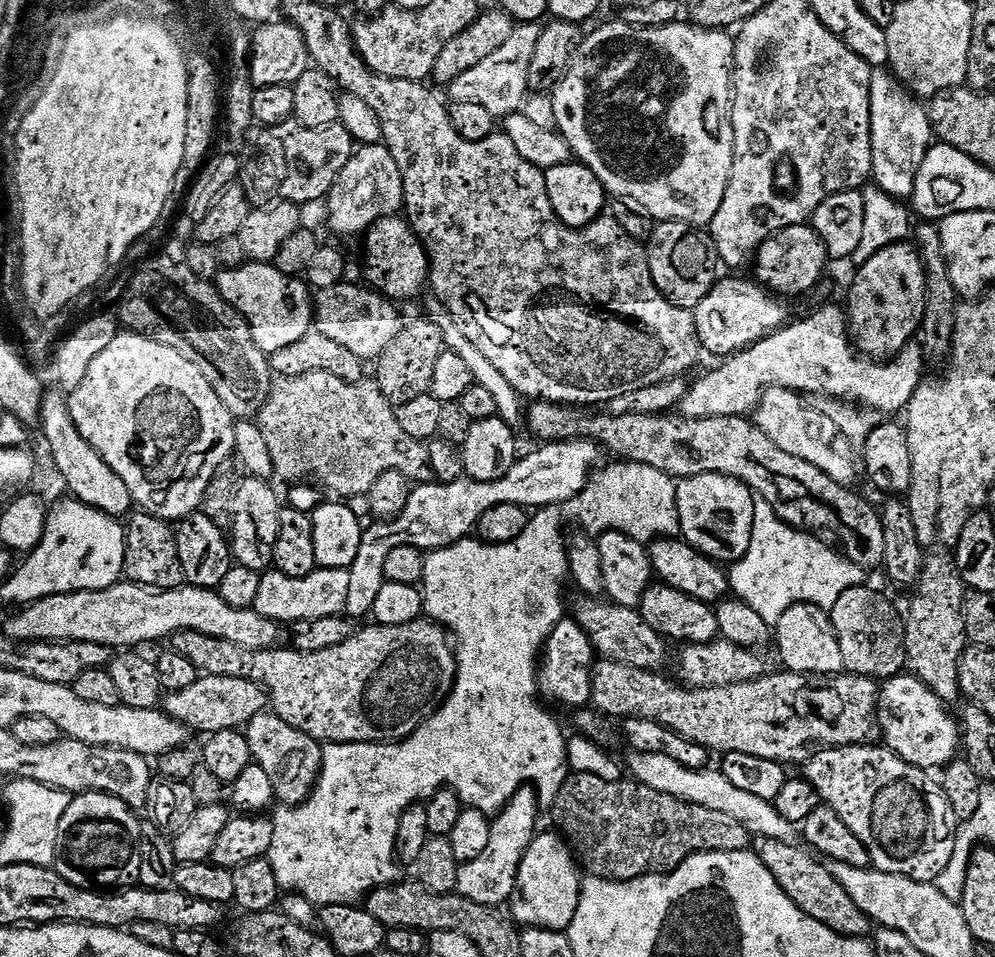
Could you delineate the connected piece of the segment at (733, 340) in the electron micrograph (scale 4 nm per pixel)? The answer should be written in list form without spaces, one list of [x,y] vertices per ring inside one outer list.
[[[717,279],[702,302],[694,309],[696,318],[696,333],[700,339],[703,351],[719,358],[728,358],[745,348],[752,347],[759,340],[765,340],[773,332],[785,327],[789,319],[784,309],[785,301],[770,294],[769,289],[761,286],[755,279],[724,280]]]

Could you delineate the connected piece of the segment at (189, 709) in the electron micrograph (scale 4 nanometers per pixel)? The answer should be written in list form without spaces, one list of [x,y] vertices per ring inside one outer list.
[[[201,675],[187,688],[168,692],[162,700],[163,711],[179,720],[185,728],[211,734],[230,730],[240,730],[266,708],[266,693],[260,685],[242,678],[222,678]]]

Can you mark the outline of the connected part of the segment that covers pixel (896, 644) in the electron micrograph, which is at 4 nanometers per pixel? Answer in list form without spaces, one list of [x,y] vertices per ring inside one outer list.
[[[868,587],[846,590],[842,598],[832,604],[830,619],[842,650],[844,672],[883,682],[899,677],[899,672],[903,673],[908,663],[904,645],[904,620],[901,609],[899,612],[882,593]]]

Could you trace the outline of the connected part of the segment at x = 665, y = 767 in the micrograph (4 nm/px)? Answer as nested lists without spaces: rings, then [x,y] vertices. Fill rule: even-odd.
[[[632,752],[629,755],[627,771],[631,779],[638,784],[645,784],[651,790],[660,791],[662,794],[672,795],[676,799],[685,800],[688,803],[696,803],[698,806],[709,808],[710,810],[722,811],[723,814],[730,814],[733,818],[738,818],[742,826],[748,828],[751,835],[756,838],[778,839],[784,843],[796,844],[798,840],[797,825],[786,822],[782,814],[778,814],[775,803],[771,800],[763,800],[748,794],[743,790],[738,790],[737,786],[725,778],[720,770],[690,770],[674,758],[666,758],[666,754],[642,754]]]

